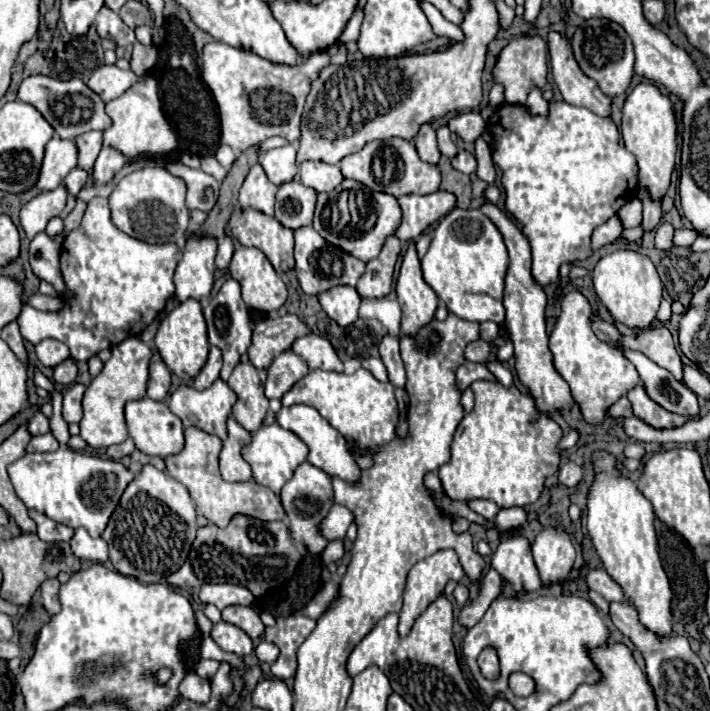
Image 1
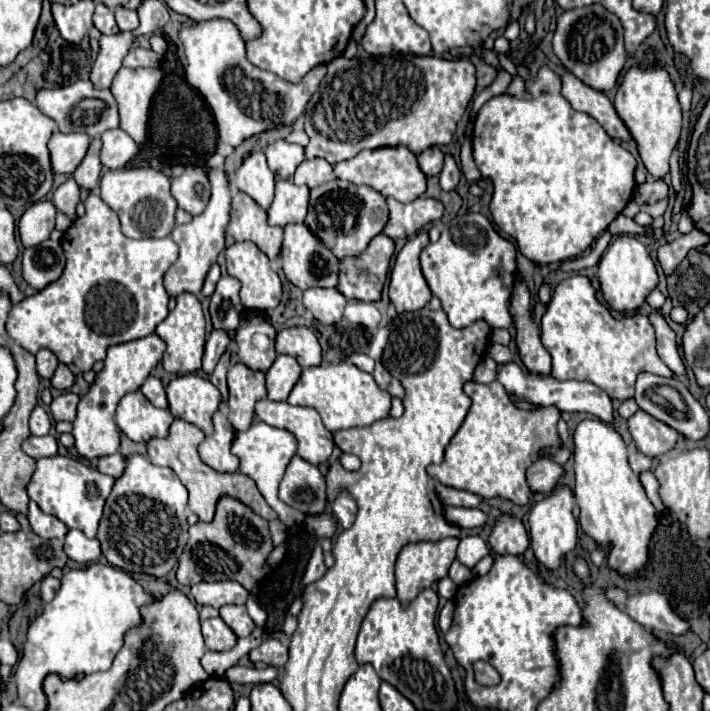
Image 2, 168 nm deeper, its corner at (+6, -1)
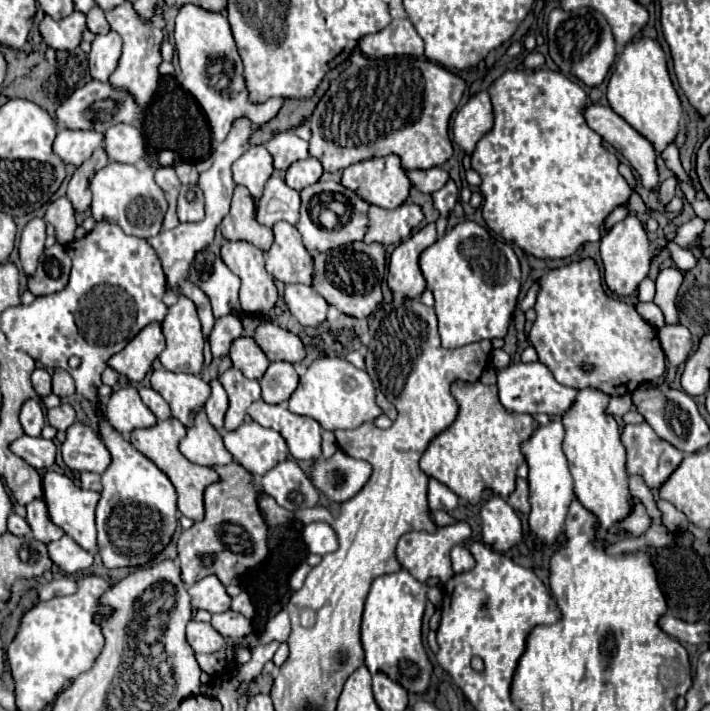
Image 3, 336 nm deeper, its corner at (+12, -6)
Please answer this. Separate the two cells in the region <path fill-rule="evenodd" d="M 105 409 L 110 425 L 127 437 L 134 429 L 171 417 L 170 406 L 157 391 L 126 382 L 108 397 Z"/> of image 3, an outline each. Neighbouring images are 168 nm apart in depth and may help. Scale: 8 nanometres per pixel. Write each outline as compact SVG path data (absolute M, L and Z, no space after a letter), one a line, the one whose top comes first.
M123 383L108 397L105 409L110 425L127 437L134 429L152 427L157 423L156 416L140 398L135 384Z
M138 387L140 398L148 406L148 409L154 413L157 421L164 421L171 417L171 409L166 400L154 391L151 387Z

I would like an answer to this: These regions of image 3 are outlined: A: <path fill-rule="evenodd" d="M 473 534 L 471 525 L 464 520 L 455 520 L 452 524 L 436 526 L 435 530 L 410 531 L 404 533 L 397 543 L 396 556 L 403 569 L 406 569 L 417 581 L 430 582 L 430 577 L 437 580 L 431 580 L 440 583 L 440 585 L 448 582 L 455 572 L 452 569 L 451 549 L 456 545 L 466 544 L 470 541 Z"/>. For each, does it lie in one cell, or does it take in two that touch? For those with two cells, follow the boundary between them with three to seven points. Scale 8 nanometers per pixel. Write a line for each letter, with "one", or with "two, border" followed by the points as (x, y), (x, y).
A: one

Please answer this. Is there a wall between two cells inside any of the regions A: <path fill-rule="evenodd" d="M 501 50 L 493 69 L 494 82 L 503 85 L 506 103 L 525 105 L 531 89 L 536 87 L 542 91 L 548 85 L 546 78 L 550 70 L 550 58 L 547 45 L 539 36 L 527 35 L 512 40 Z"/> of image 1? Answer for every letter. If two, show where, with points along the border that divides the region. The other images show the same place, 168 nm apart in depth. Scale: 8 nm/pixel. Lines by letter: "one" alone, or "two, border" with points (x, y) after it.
A: one

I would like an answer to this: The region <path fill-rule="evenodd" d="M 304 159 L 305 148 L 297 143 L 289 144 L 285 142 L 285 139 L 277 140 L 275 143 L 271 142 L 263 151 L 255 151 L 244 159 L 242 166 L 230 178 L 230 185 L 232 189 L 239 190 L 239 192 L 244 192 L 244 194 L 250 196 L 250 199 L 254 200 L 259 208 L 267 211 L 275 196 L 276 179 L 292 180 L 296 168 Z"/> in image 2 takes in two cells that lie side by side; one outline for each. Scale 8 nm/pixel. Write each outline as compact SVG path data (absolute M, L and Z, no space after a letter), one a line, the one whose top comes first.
M285 139L271 142L263 149L268 163L268 169L276 179L293 179L298 165L305 159L305 148L297 143L287 143Z
M255 151L244 159L242 166L230 178L230 185L267 211L275 196L275 181L274 173L268 169L266 155L263 151Z

